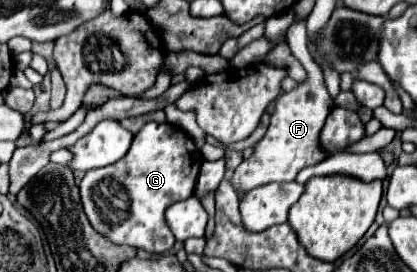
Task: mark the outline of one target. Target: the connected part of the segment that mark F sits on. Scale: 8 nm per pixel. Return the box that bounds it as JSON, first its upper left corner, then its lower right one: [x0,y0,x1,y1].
[231,20,333,192]

